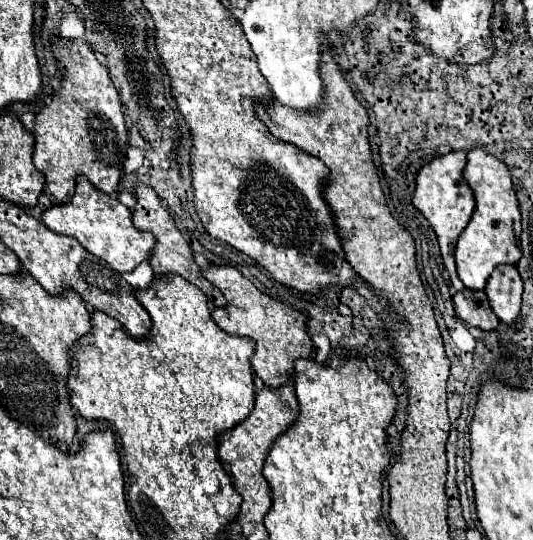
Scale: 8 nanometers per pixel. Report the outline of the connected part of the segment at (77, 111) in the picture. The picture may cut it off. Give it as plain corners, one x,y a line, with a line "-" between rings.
53,38
55,58
65,68
63,84
55,92
51,104
35,118
33,136
35,152
33,164
45,174
45,194
59,204
75,194
77,176
85,174
93,186
105,194
115,194
123,176
123,162
127,158
129,136
123,116
123,104
113,86
107,68
101,66
89,44
83,40

